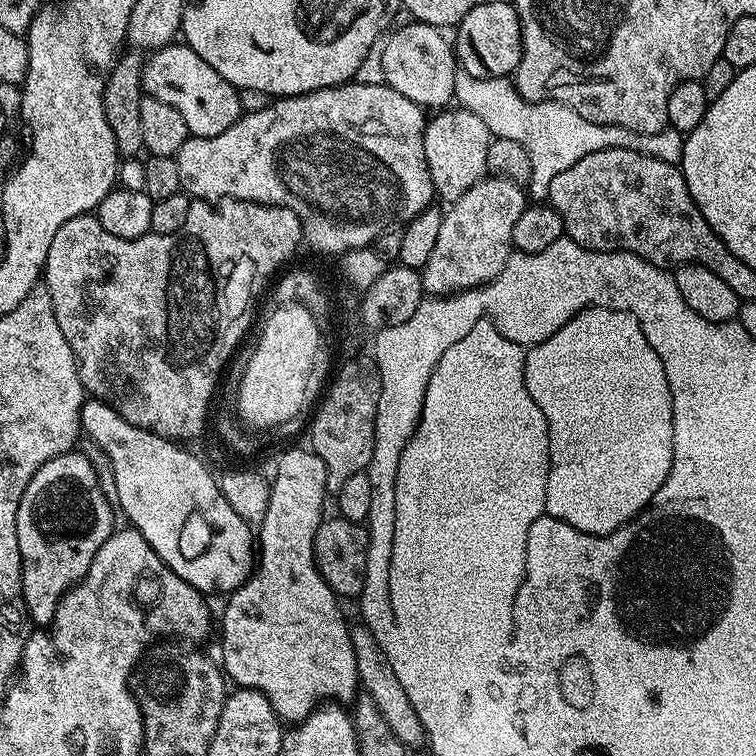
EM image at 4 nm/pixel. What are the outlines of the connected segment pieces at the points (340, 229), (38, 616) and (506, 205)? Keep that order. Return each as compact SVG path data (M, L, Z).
M349 82L338 84L335 88L319 88L316 92L307 92L301 96L286 96L273 99L264 109L257 112L244 112L240 119L235 120L222 134L202 138L192 136L177 150L175 157L178 162L178 178L183 191L197 200L215 202L222 199L249 200L259 204L273 204L290 210L298 218L302 240L316 252L336 252L343 254L355 248L367 248L376 240L382 231L391 229L397 222L413 220L422 210L428 208L434 200L432 179L428 163L424 158L424 125L425 109L410 102L406 94L398 94L389 84L360 84Z
M73 450L62 454L58 458L50 458L50 462L46 462L34 474L34 478L30 478L30 482L22 494L22 502L18 506L16 525L18 526L18 550L22 554L22 594L24 595L24 605L28 611L28 619L36 626L51 625L53 618L56 617L56 611L58 610L62 597L84 577L86 570L90 570L90 562L94 562L94 554L98 554L100 547L108 541L109 536L111 536L114 531L114 525L112 525L113 505L110 503L110 500L110 505L108 505L108 500L104 497L103 490L100 489L100 480L96 477L96 472L92 469L91 462L88 461L86 457L79 456L78 453L79 451Z
M501 176L478 181L462 198L451 201L452 209L444 212L434 251L422 269L425 293L439 298L489 284L514 251L514 222L518 222L525 206L525 189Z

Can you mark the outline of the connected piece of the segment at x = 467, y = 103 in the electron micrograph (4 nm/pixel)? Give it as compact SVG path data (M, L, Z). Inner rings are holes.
M460 70L456 74L454 90L455 103L482 118L493 137L510 138L518 142L518 146L526 146L526 154L530 154L530 182L526 192L536 202L547 201L550 182L554 182L562 170L570 170L574 162L598 150L629 148L675 165L679 165L684 153L685 137L674 127L666 127L658 134L638 134L622 126L590 122L572 108L552 100L523 100L515 83L502 76L471 76Z

